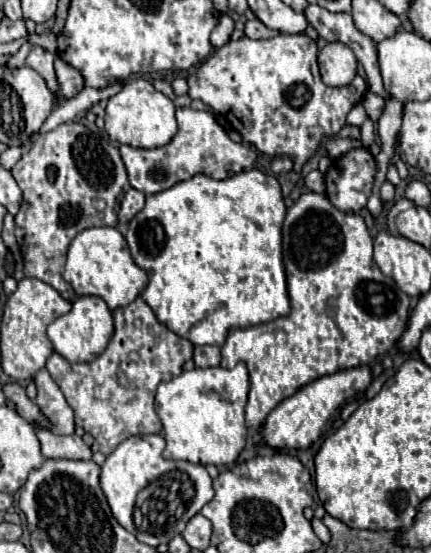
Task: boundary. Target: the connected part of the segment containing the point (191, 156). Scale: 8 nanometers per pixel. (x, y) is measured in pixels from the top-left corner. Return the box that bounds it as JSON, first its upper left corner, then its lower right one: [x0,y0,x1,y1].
[119,107,255,195]

